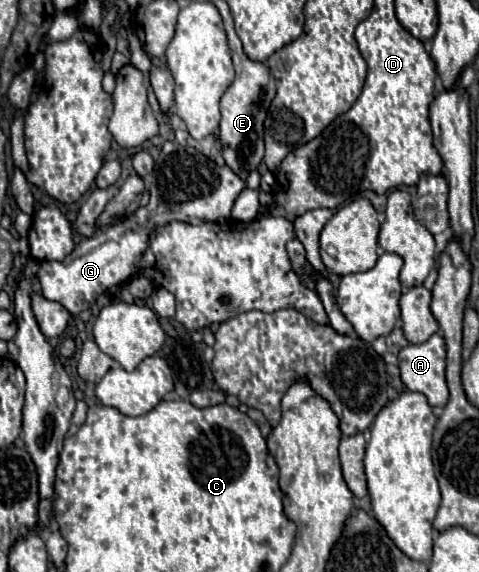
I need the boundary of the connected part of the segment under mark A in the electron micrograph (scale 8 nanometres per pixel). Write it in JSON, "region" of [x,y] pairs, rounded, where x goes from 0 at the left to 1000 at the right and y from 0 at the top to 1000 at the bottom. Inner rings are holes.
{"region":[[[902,586],[877,603],[848,603],[835,621],[835,659],[856,684],[885,687],[902,712],[935,705],[931,677],[931,596],[923,586]]]}

